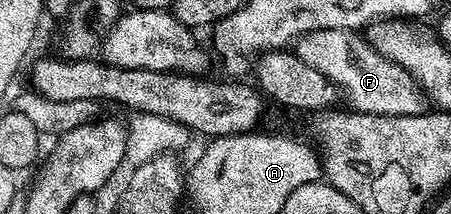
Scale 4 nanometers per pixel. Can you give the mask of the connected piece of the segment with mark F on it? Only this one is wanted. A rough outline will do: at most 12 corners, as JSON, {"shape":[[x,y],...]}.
{"shape":[[351,29],[295,42],[355,113],[415,115],[409,72]]}

